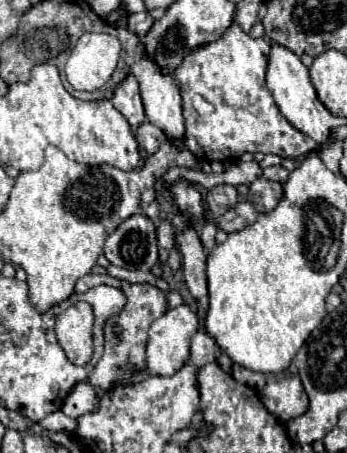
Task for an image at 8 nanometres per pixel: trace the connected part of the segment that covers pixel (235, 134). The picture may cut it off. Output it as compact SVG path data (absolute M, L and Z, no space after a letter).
M232 23L224 35L208 43L204 47L198 47L186 55L184 63L174 71L174 79L182 93L182 107L184 107L184 147L192 151L202 161L236 161L244 153L272 153L288 159L304 157L310 151L318 149L318 143L310 139L308 135L302 135L294 127L288 125L288 121L280 115L270 91L266 89L266 67L268 67L268 51L270 41L260 37L252 39L248 37L238 23Z

